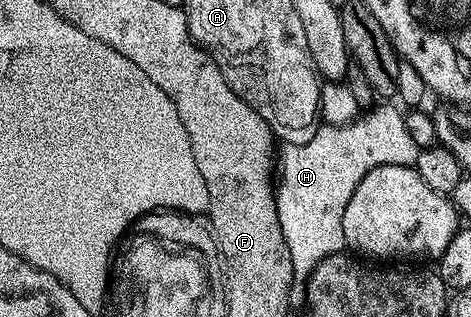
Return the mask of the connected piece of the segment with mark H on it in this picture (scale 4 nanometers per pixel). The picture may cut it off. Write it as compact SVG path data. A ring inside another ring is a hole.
M375 105L348 124L339 127L319 126L318 132L307 143L286 145L276 155L276 186L274 200L280 221L280 233L284 233L284 245L294 270L294 279L305 281L324 257L339 254L346 247L344 237L344 209L356 193L356 185L372 169L380 165L404 165L414 167L418 161L419 148L408 134L405 114L394 107Z

